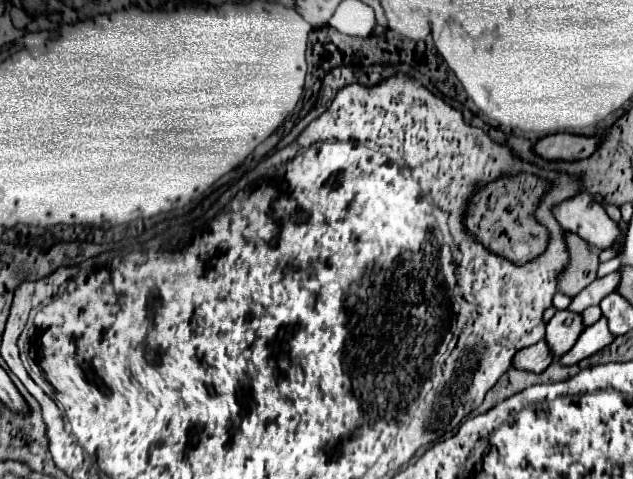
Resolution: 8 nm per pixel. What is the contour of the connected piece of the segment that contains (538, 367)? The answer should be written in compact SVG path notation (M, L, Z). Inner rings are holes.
M538 342L534 346L522 348L514 358L512 358L512 366L518 370L526 370L526 372L542 372L550 366L552 362L552 354L546 346L546 342Z

